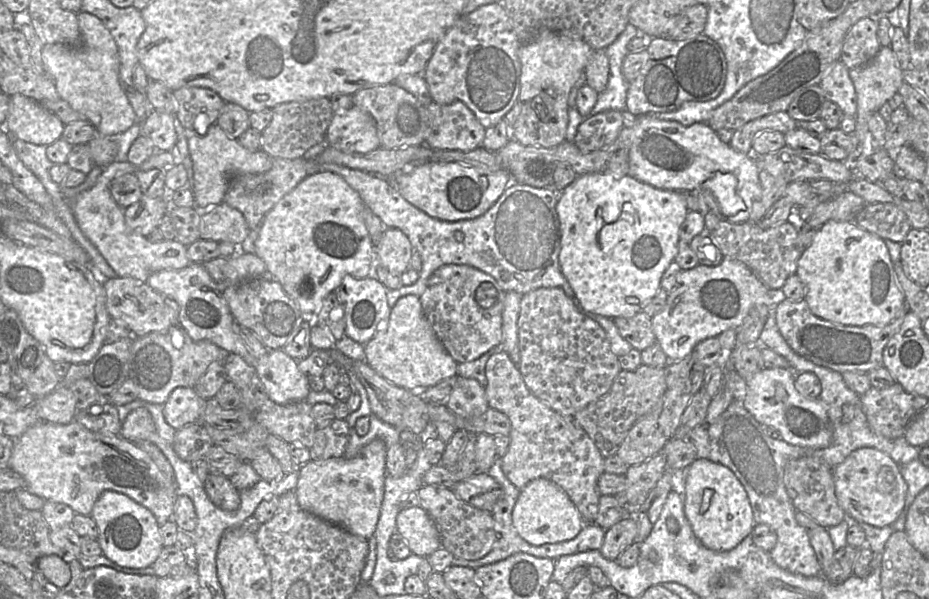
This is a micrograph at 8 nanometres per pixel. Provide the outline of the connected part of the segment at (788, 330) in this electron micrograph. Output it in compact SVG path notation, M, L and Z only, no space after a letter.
M782 299L775 306L778 329L788 345L800 356L816 365L833 371L863 372L883 366L883 351L889 340L900 330L909 307L903 308L899 315L888 325L847 326L821 319L809 309L805 300L791 301Z

